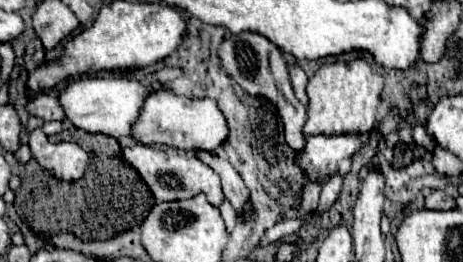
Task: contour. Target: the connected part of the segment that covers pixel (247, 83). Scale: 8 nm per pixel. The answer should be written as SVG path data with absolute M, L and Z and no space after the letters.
M242 31L238 35L232 35L224 39L218 47L218 57L220 57L220 67L226 75L230 75L248 95L252 97L264 97L268 103L272 103L282 117L284 123L284 135L286 143L298 151L306 143L306 137L302 133L302 127L306 123L306 107L296 99L290 77L288 77L288 65L282 55L282 51L264 35L252 33L252 31Z

